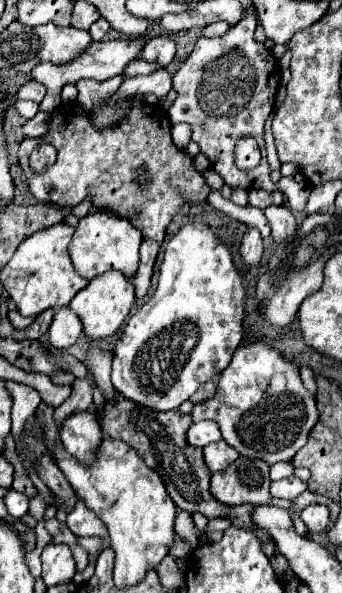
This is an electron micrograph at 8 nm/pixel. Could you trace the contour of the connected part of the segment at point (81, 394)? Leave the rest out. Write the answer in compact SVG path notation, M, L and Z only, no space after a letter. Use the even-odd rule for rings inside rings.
M88 372L88 376L86 378L76 378L76 382L72 384L72 394L70 394L70 398L64 402L64 404L60 404L58 408L56 408L56 412L54 412L54 418L56 418L56 422L58 422L58 426L62 424L62 420L68 416L68 414L72 414L74 410L88 410L90 406L92 406L92 384L94 384L94 388L96 388L96 382L94 382L94 376Z

